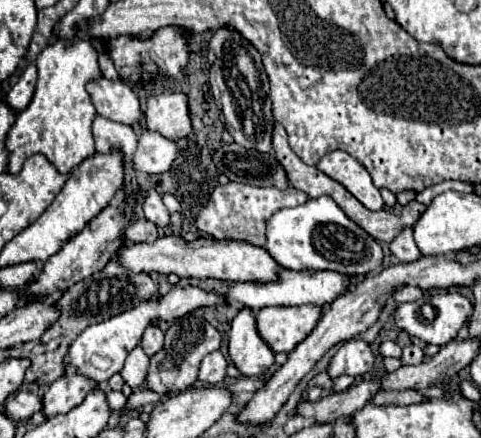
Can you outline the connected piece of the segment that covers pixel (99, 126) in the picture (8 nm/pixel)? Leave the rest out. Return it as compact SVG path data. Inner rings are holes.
M97 116L93 122L93 136L95 136L95 148L99 154L109 154L117 150L121 154L123 164L133 166L137 136L131 126L117 124L117 122Z

